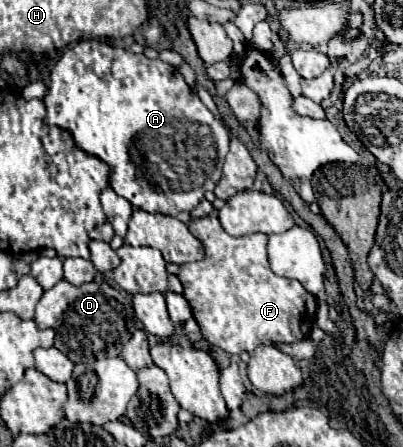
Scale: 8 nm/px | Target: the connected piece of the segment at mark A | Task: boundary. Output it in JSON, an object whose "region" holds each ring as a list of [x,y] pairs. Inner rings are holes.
{"region":[[[79,41],[75,47],[67,49],[63,53],[63,57],[57,61],[57,65],[53,67],[51,71],[51,83],[49,83],[49,91],[45,95],[45,107],[47,107],[47,125],[57,125],[57,127],[63,127],[67,131],[73,133],[77,145],[89,153],[89,155],[95,155],[99,159],[103,159],[105,163],[109,163],[113,167],[113,173],[111,173],[111,189],[125,197],[133,207],[139,207],[147,213],[163,213],[163,215],[171,215],[171,217],[177,217],[177,213],[181,211],[193,211],[203,199],[205,199],[205,191],[213,191],[215,185],[221,181],[221,167],[223,167],[223,161],[225,161],[225,155],[229,151],[229,129],[217,121],[213,117],[213,113],[201,103],[201,99],[197,97],[195,91],[189,89],[189,85],[185,83],[183,75],[163,63],[161,59],[147,59],[145,55],[135,55],[131,51],[125,51],[123,47],[113,47],[109,45],[107,41]],[[159,167],[167,167],[167,177],[161,175],[161,169]]]}

